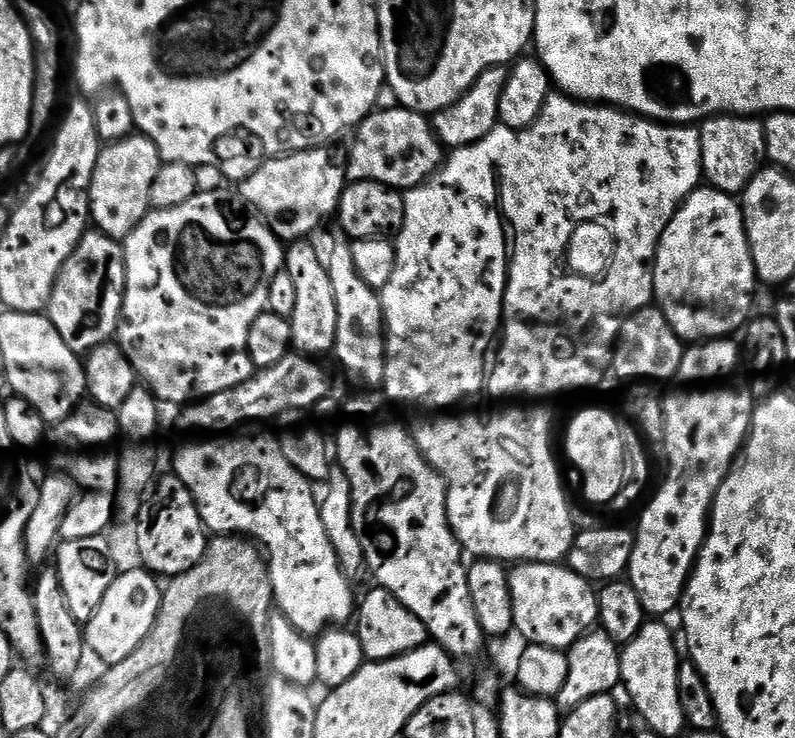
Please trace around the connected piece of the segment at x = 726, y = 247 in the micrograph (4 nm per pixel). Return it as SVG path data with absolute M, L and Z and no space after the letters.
M711 186L697 188L684 199L660 239L654 264L655 303L681 340L707 342L731 337L749 323L756 286L754 258L737 197Z

